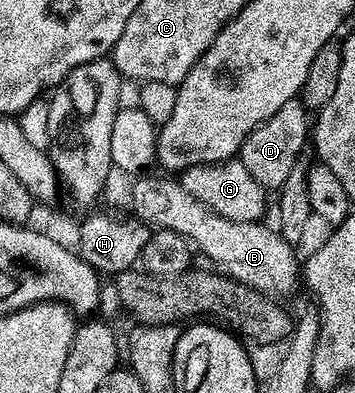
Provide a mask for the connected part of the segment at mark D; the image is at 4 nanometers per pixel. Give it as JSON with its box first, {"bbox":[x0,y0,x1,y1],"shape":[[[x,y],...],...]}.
{"bbox":[238,97,310,192],"shape":[[[294,97],[286,100],[286,104],[282,104],[274,116],[270,116],[270,120],[254,128],[254,132],[244,138],[238,159],[266,191],[276,192],[286,183],[286,176],[293,171],[297,158],[305,153],[303,150],[307,142],[309,145],[310,111],[304,107],[299,97]]]}

